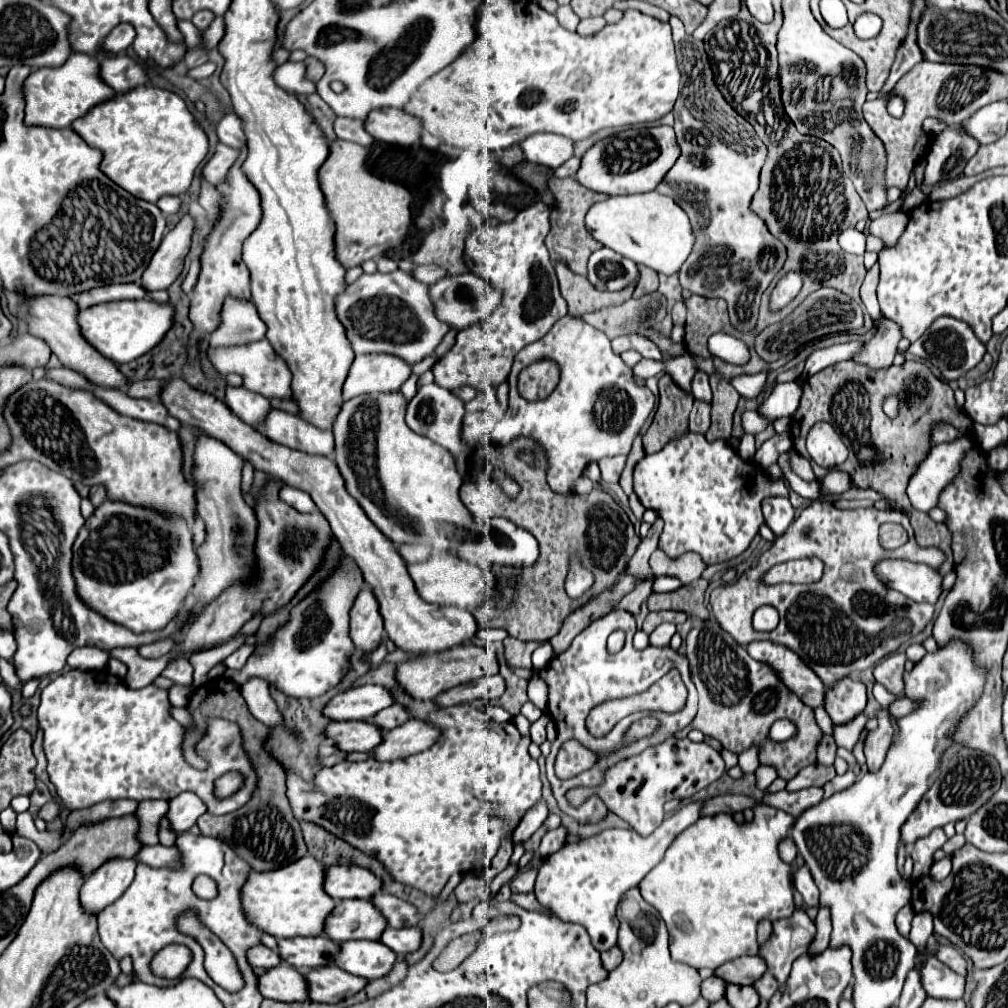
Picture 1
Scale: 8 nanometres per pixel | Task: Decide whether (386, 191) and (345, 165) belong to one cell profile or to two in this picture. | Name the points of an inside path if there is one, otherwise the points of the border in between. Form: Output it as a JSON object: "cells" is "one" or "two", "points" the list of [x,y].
{"cells":"one","points":[[365,181]]}

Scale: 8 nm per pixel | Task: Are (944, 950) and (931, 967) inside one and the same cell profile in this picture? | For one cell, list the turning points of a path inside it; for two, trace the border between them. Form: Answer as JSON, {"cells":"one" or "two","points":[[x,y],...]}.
{"cells":"two","points":[[936,954],[937,959],[941,963],[950,967],[955,973],[966,976]]}

